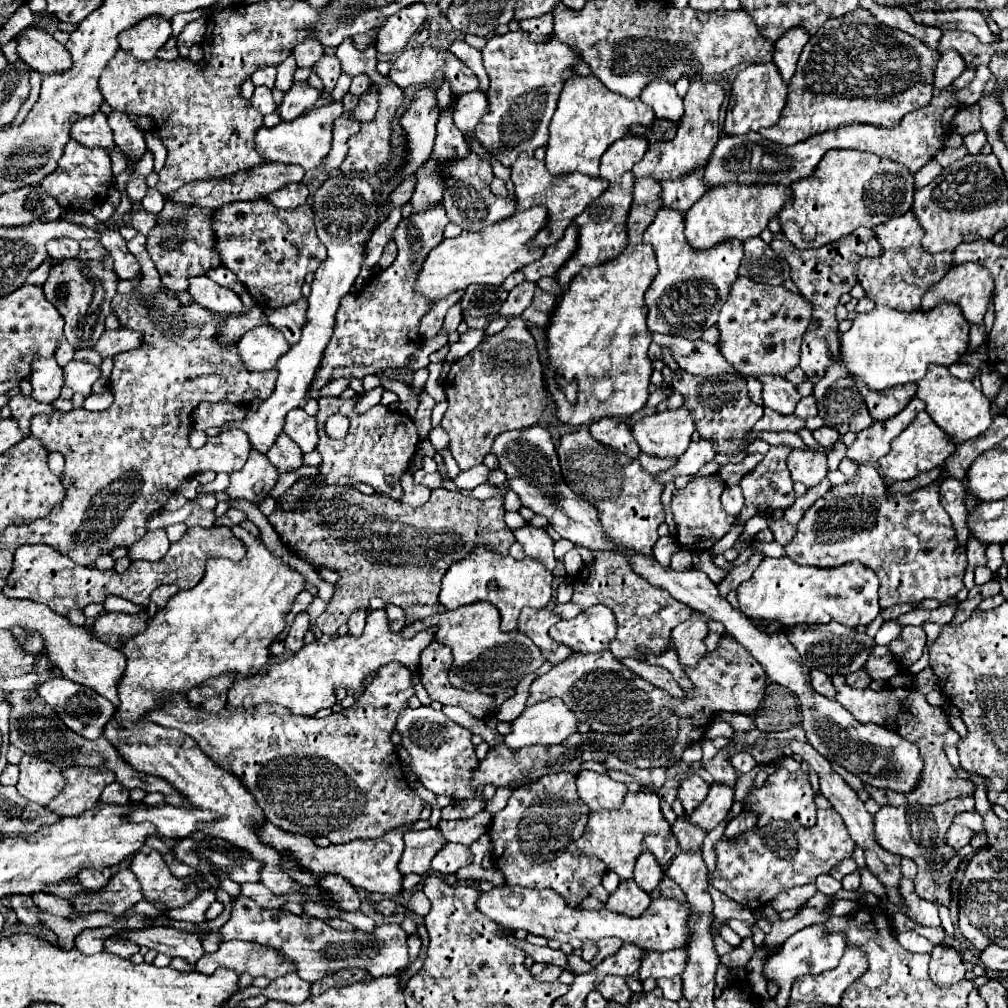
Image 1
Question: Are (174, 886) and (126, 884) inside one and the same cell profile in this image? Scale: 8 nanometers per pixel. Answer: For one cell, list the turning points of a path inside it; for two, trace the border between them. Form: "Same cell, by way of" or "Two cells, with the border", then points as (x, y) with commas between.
Two cells, with the border (129, 868), (130, 871), (132, 871), (133, 876), (136, 876), (137, 884), (140, 884), (141, 896), (143, 896), (143, 899)

